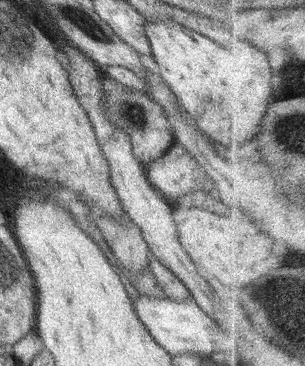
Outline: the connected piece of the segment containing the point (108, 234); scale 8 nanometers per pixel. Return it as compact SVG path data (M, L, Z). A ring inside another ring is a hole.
M122 213L120 219L114 219L110 215L99 215L96 219L110 251L126 271L142 273L149 268L147 254L150 250L143 239L142 231L127 213Z

